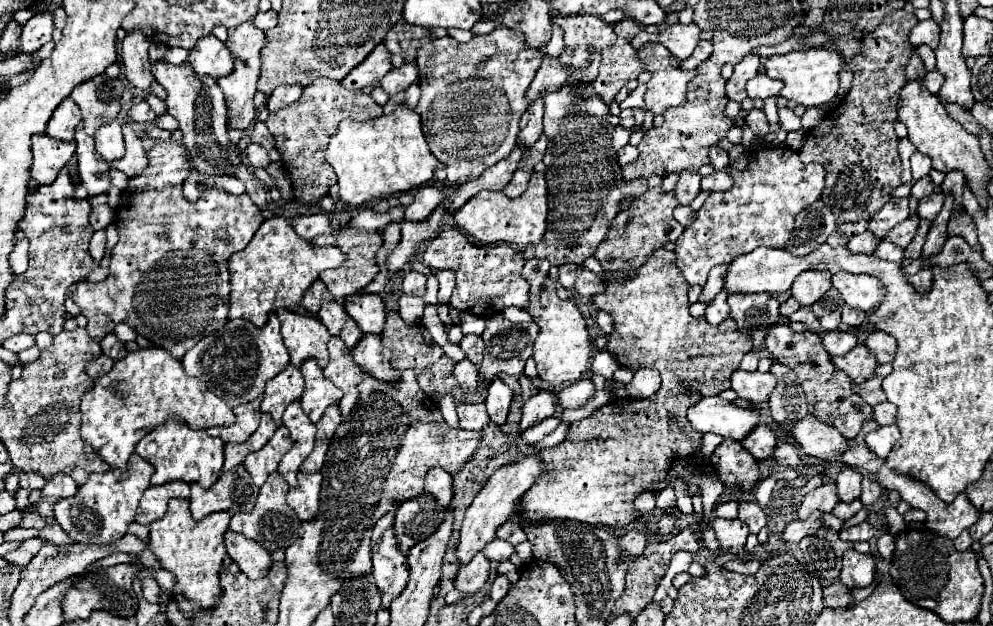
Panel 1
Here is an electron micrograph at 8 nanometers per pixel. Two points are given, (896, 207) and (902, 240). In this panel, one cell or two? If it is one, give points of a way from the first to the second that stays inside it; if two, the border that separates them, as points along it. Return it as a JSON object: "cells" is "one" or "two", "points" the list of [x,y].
{"cells":"two","points":[[884,239],[884,237],[895,226],[897,226],[897,224],[903,223],[910,217]]}

